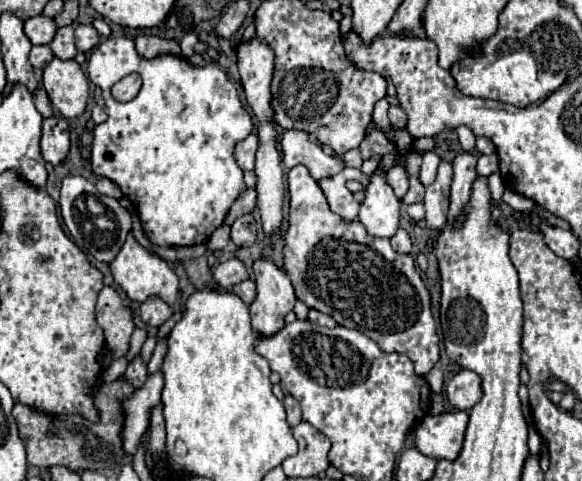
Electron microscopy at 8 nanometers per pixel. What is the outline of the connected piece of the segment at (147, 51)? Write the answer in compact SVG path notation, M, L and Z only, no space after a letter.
M155 35L135 37L135 47L141 59L153 59L159 55L181 55L181 47L173 39L161 39Z

